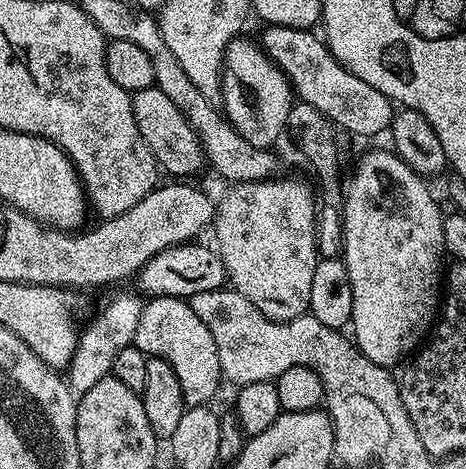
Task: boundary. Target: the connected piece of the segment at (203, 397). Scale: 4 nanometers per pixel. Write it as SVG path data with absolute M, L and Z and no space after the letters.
M149 297L138 320L134 345L149 358L161 358L170 364L182 386L187 407L208 406L222 387L218 348L212 330L202 324L197 307L185 299Z

